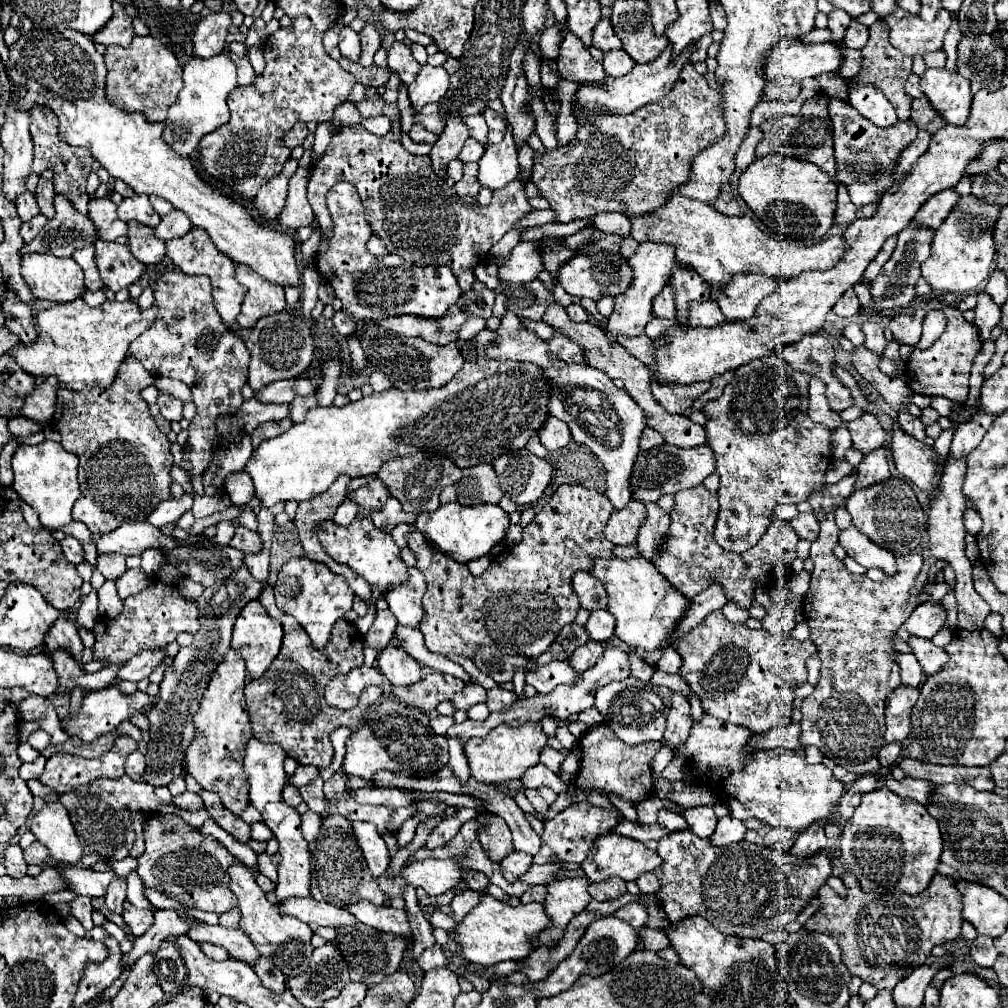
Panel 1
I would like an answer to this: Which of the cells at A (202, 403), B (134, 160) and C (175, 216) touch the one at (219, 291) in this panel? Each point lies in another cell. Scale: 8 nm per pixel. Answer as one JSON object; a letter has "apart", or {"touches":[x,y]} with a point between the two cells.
{"A":{"touches":[212,297]},"B":{"touches":[214,243]},"C":{"touches":[179,237]}}

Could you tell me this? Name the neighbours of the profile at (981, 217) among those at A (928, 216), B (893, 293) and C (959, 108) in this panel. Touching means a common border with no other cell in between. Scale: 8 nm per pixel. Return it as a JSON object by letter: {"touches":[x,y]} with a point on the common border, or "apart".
{"A":{"touches":[948,213]},"B":{"touches":[929,254]},"C":"apart"}

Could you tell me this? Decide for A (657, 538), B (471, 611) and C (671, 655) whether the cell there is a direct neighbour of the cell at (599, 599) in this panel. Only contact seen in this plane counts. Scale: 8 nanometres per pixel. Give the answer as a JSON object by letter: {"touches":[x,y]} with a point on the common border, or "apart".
{"A":"apart","B":{"touches":[571,585]},"C":"apart"}

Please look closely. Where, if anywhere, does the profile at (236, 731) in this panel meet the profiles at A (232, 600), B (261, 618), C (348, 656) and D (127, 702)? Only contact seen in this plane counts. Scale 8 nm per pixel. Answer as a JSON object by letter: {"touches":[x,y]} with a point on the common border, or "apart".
{"A":{"touches":[198,707]},"B":{"touches":[242,658]},"C":{"touches":[247,708]},"D":"apart"}

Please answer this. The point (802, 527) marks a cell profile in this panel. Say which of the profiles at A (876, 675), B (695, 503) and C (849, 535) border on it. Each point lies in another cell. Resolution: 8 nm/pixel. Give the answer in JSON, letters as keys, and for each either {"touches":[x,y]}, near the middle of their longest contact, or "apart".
{"A":{"touches":[818,524]},"B":{"touches":[793,530]},"C":"apart"}

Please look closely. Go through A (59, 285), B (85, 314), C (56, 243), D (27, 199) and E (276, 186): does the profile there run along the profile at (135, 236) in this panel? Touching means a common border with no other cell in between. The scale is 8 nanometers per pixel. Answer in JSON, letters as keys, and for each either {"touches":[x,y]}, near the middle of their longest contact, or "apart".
{"A":"apart","B":"apart","C":"apart","D":"apart","E":"apart"}

